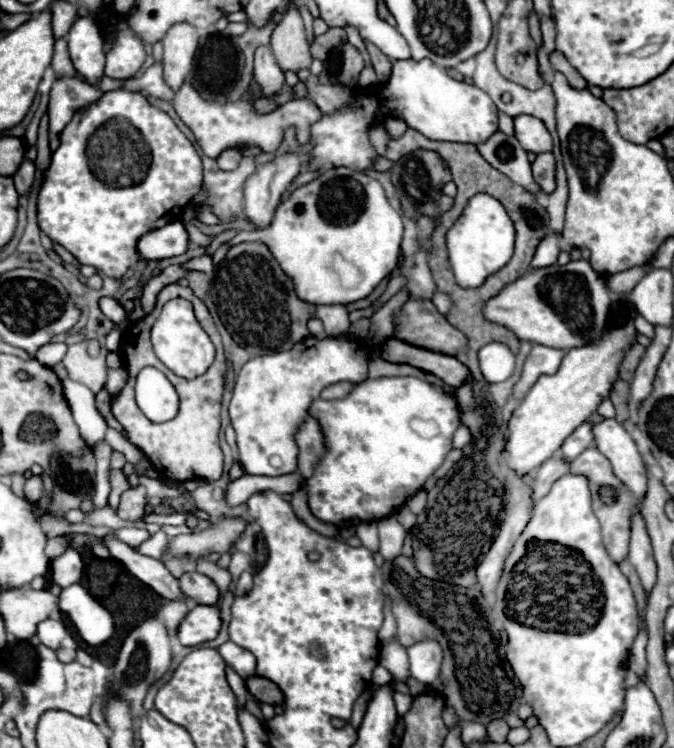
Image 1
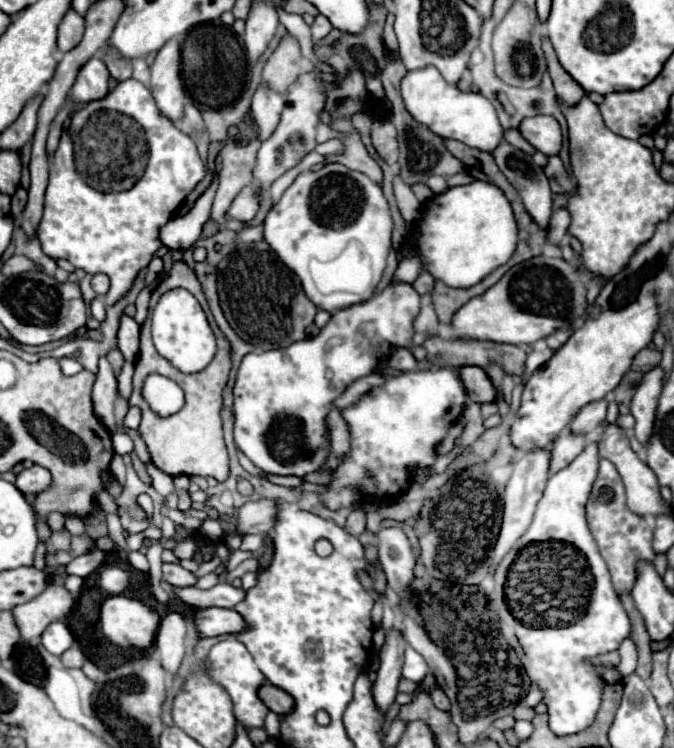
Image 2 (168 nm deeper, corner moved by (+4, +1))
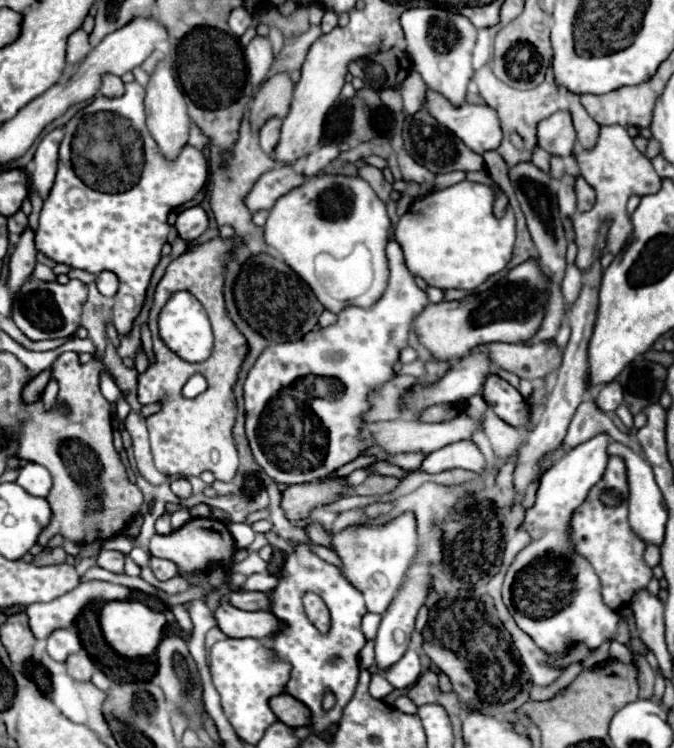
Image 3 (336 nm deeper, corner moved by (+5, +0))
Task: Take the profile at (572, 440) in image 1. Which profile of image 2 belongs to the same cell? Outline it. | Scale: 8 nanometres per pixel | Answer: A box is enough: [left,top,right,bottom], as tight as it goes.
[570,399,606,435]

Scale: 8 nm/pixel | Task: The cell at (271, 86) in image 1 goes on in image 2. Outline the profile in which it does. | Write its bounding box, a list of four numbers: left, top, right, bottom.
[252,83,284,141]

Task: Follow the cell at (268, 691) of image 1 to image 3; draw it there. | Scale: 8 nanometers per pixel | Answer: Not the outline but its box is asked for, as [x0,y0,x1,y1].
[269,694,311,728]

